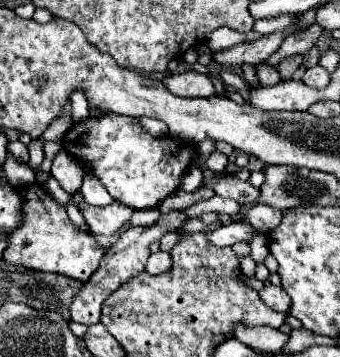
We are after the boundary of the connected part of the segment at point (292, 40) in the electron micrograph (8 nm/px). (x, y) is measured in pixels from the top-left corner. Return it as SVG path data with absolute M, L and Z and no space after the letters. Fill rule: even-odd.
M311 24L305 32L299 32L299 34L291 34L285 38L283 46L277 50L277 54L273 54L269 58L269 64L271 66L277 66L285 56L293 56L293 54L307 54L313 44L319 40L323 28L317 26L317 24Z

